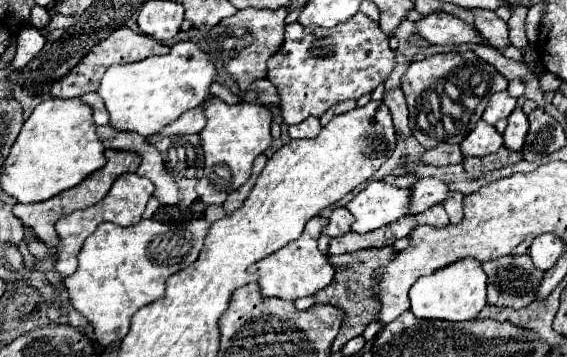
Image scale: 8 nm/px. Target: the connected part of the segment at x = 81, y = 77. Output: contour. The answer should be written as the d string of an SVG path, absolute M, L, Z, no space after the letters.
M118 29L116 33L112 33L110 37L100 41L100 45L96 45L96 49L92 49L92 53L88 53L88 57L84 57L84 61L80 61L80 65L76 65L76 69L72 69L72 73L68 73L68 77L62 77L58 81L58 85L52 87L52 95L54 97L80 97L82 93L96 91L100 77L108 67L112 67L116 63L134 63L134 61L146 59L150 55L166 55L168 51L170 51L170 47L154 41L148 35L136 33L132 29Z

